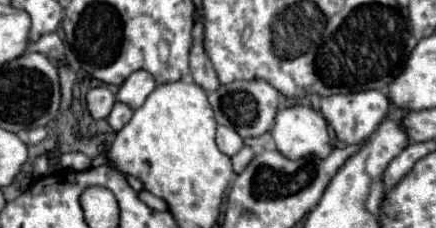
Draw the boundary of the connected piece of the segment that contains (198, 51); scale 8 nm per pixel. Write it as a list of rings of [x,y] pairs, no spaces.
[[[198,20],[194,24],[194,46],[190,50],[190,70],[192,70],[192,78],[194,82],[204,88],[206,92],[216,90],[216,86],[220,86],[216,72],[208,60],[208,56],[204,54],[204,46],[202,46],[202,20]]]

